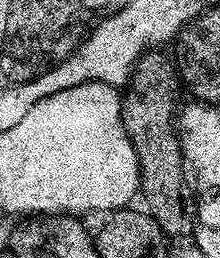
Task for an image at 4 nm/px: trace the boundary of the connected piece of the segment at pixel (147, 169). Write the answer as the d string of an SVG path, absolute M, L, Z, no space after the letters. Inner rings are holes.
M161 52L142 54L121 94L121 119L141 165L140 197L145 197L144 205L148 213L161 225L164 234L173 236L183 233L189 222L185 219L187 170L183 165L181 142L175 129L175 115L179 110L179 74L172 65L169 66L165 66Z

